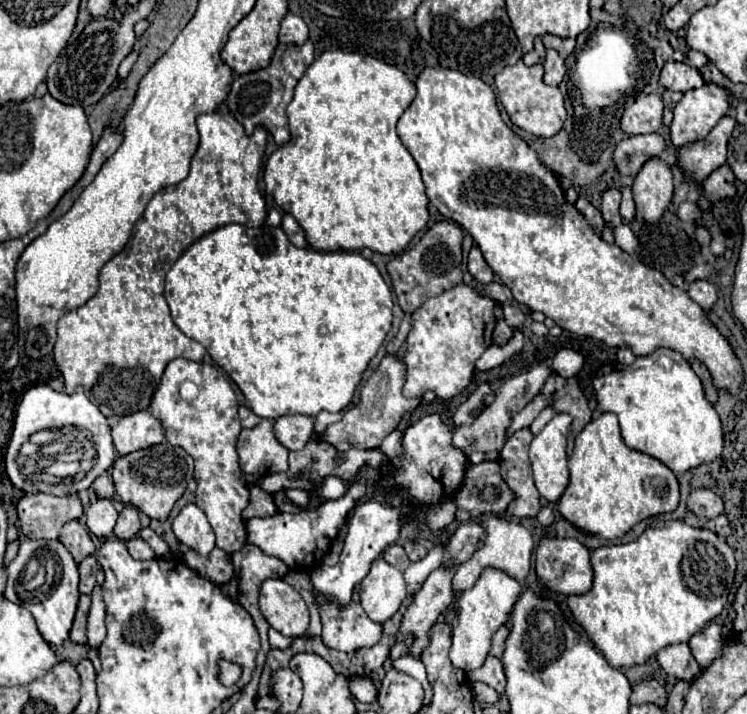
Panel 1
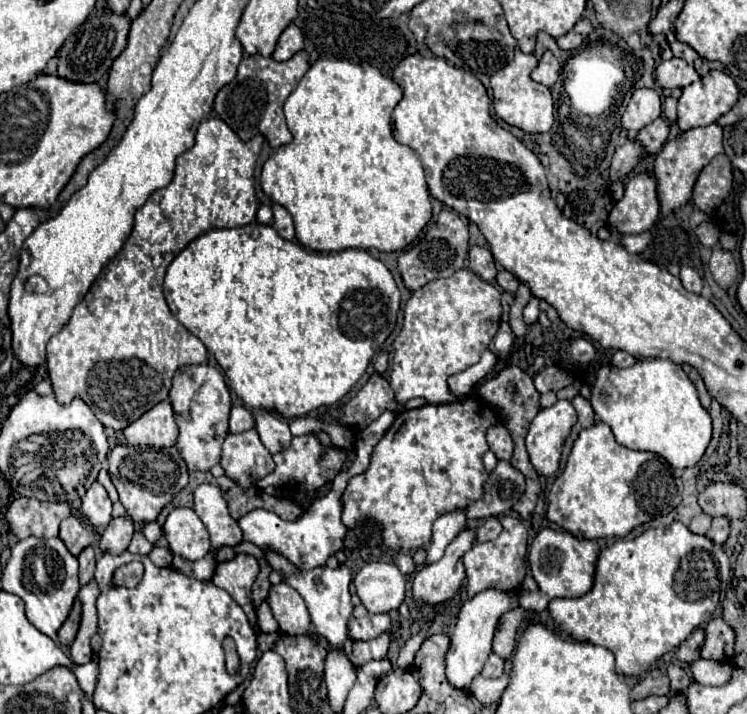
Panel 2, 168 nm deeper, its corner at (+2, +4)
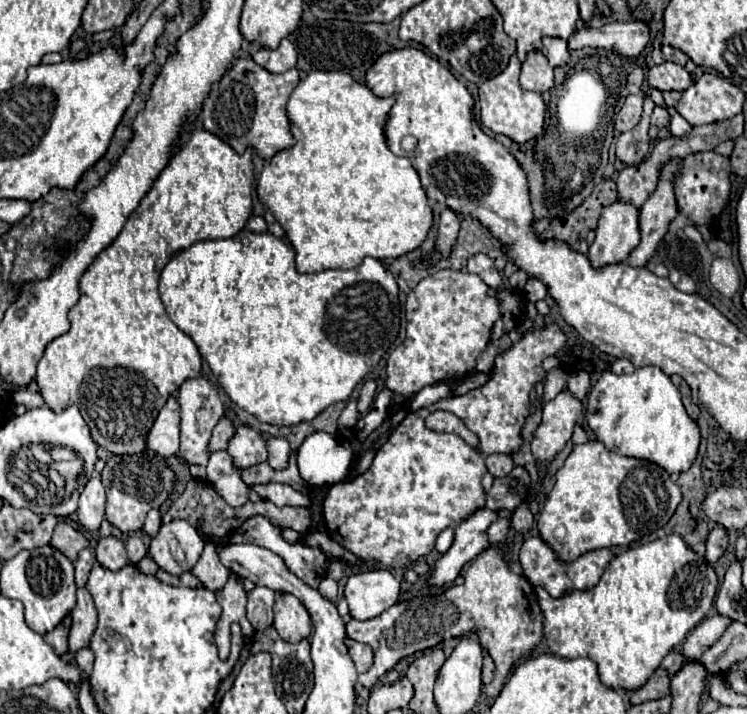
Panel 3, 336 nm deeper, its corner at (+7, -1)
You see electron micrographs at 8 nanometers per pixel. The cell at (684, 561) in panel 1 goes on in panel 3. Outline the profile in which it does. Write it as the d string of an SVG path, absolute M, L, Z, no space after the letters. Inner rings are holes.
M676 534L628 548L612 558L600 582L590 590L568 590L562 598L552 598L544 588L536 588L542 608L543 632L548 648L558 658L586 656L596 662L604 686L614 690L636 690L654 674L662 658L678 646L686 634L706 618L716 594L718 578L702 556L692 552Z

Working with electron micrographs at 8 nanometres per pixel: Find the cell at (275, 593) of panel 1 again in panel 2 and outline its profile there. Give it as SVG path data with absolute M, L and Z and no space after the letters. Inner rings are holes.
M277 583L269 589L267 603L273 611L279 629L287 635L305 635L309 631L311 619L303 597L287 583Z

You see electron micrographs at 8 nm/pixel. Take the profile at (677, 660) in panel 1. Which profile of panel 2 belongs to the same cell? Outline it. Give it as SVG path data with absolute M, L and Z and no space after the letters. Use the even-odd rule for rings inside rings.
M703 629L693 631L693 633L685 639L685 643L681 643L681 645L677 647L677 651L675 651L675 657L679 659L679 663L689 665L689 663L697 661L697 659L699 659L699 649L701 649L703 639L705 639Z

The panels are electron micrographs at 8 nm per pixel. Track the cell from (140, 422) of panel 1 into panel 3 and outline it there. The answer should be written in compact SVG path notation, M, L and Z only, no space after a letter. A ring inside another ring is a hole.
M174 396L160 410L152 430L148 432L148 450L162 458L174 456L180 448L180 406Z

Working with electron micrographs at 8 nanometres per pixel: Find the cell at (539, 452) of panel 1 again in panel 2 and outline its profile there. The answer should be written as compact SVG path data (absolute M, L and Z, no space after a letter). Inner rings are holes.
M557 401L533 419L525 443L531 463L541 477L555 477L559 473L561 447L575 421L577 413L569 401Z

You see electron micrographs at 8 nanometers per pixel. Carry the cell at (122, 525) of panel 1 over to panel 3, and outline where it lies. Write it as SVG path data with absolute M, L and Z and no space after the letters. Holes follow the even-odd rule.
M112 536L102 538L98 542L98 546L96 546L96 558L102 564L102 568L112 570L112 572L116 572L116 570L120 570L120 568L124 568L128 564L124 542L116 540Z

